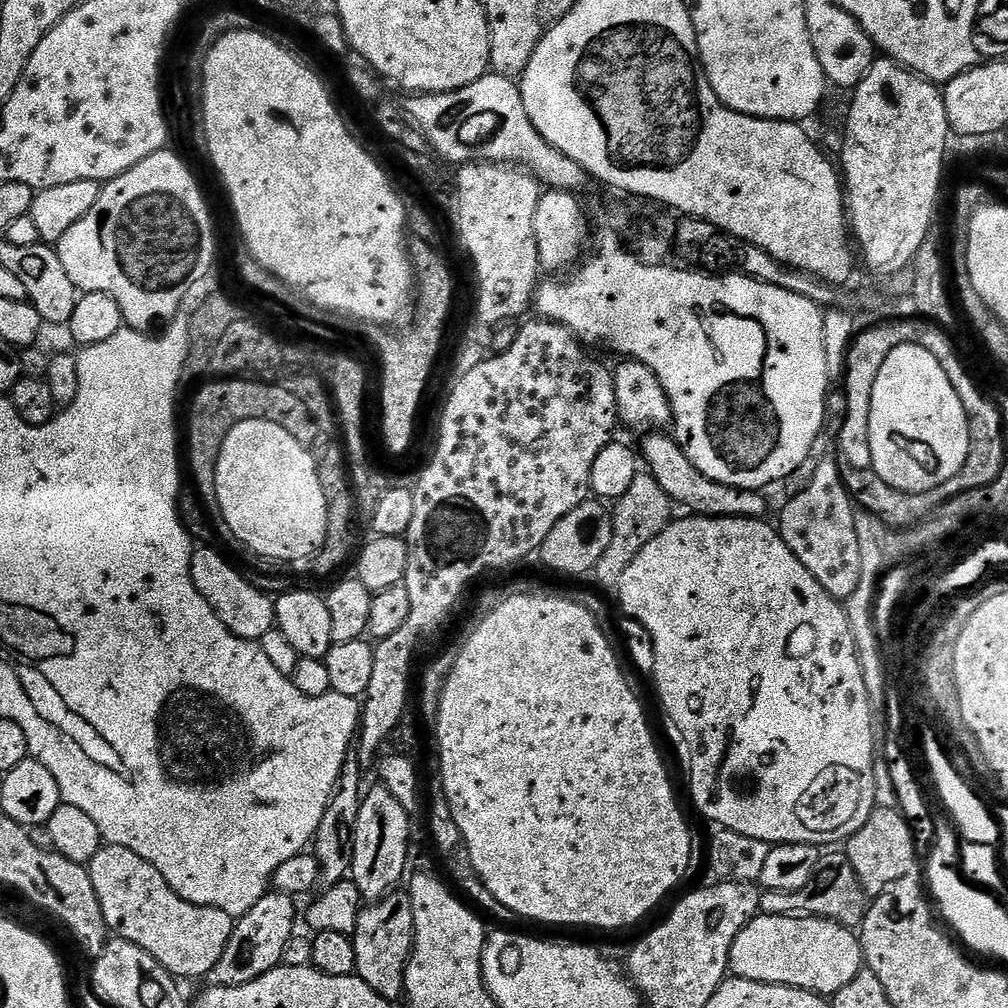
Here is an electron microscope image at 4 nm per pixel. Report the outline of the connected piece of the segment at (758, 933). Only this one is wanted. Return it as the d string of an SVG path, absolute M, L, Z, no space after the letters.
M757 914L738 934L732 947L733 977L763 984L781 984L831 998L865 967L864 949L851 927L823 918L801 918L796 914Z

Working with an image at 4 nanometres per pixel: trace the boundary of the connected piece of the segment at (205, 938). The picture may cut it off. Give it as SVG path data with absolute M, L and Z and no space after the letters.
M117 844L101 846L98 854L94 854L94 858L86 867L94 882L94 890L98 894L102 914L106 918L109 929L119 939L129 940L134 946L149 952L167 972L171 972L177 978L183 978L183 976L204 978L210 970L214 970L218 958L222 958L232 937L234 917L217 908L186 902L186 898L177 894L168 885L164 875L154 870L154 866L150 866L150 862L138 858L138 854Z

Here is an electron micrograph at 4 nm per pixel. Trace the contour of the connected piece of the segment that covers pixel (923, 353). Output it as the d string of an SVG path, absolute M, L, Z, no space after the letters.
M903 344L890 350L886 362L882 362L882 370L878 370L878 379L874 381L868 425L871 471L899 492L929 492L950 482L950 478L962 470L970 450L968 419L966 410L962 410L962 398L958 398L958 390L950 386L950 378L946 378L942 362L938 362L930 350L917 344Z

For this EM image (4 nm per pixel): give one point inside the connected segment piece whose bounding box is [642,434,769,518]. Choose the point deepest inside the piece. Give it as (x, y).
(681, 481)

